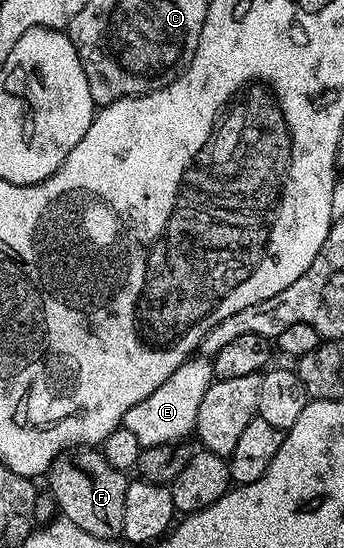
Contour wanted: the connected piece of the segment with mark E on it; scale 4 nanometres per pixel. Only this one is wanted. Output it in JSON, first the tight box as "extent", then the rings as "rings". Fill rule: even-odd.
{"extent":[123,354,216,448],"rings":[[[196,354],[185,360],[180,370],[175,370],[158,389],[128,410],[123,427],[132,431],[143,448],[148,446],[179,443],[194,432],[197,411],[201,399],[208,394],[208,388],[216,380],[214,362],[211,357]]]}

